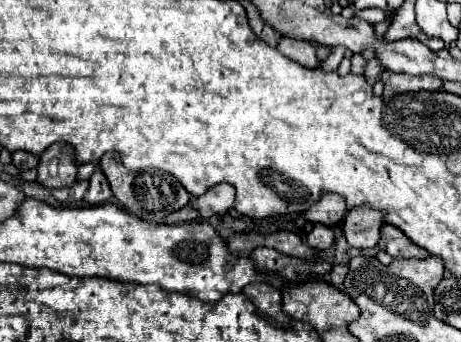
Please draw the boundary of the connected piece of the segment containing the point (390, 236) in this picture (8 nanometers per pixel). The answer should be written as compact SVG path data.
M383 225L381 229L381 239L385 243L385 251L391 257L415 257L415 259L425 259L429 253L425 249L419 249L415 243L409 241L409 237L401 231L395 229L395 225Z

